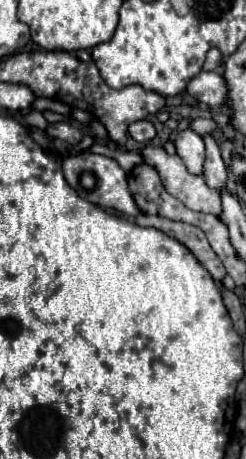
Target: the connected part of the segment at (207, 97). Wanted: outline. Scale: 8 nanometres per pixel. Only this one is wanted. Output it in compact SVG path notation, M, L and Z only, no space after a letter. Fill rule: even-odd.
M201 71L187 85L187 93L209 107L221 107L227 99L227 83L219 73Z

